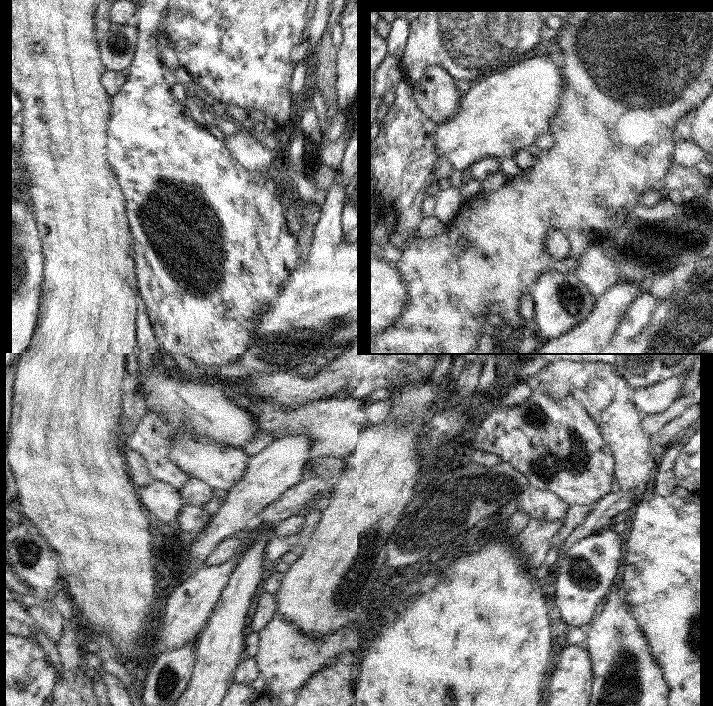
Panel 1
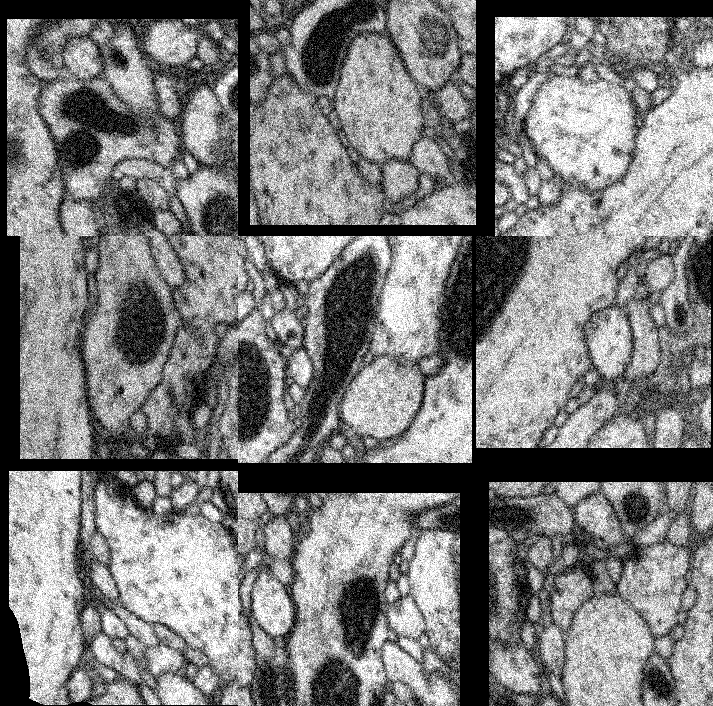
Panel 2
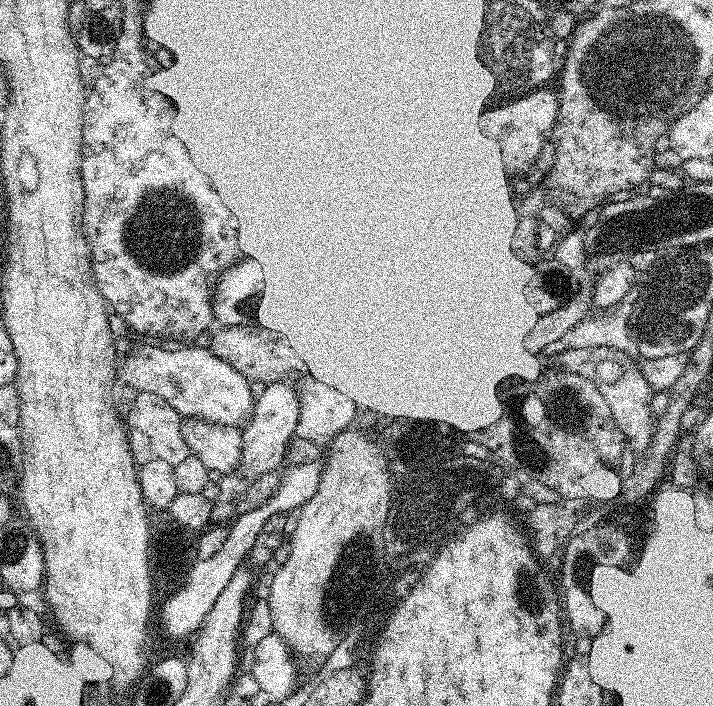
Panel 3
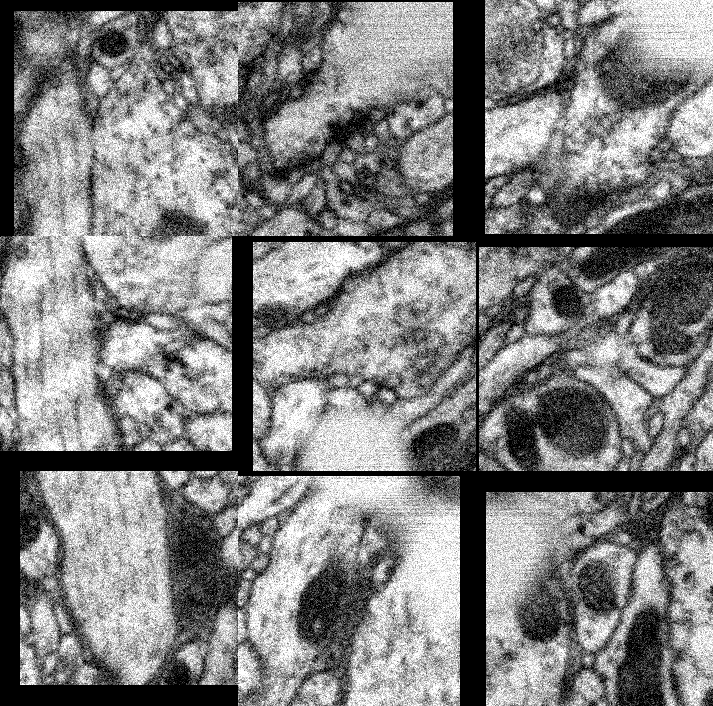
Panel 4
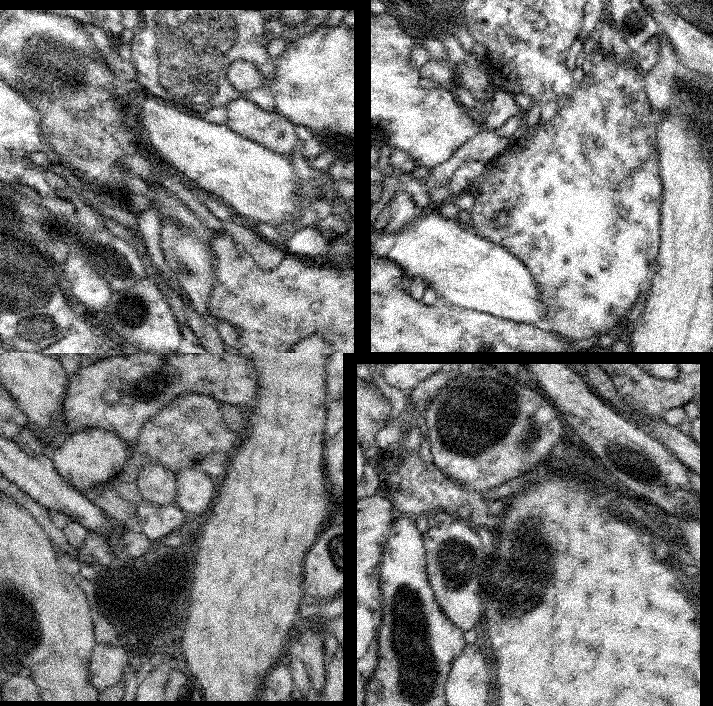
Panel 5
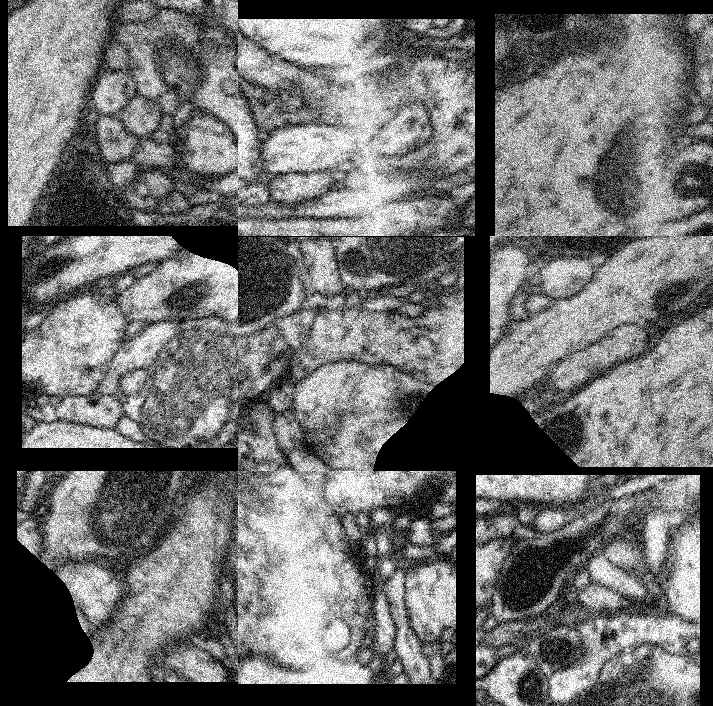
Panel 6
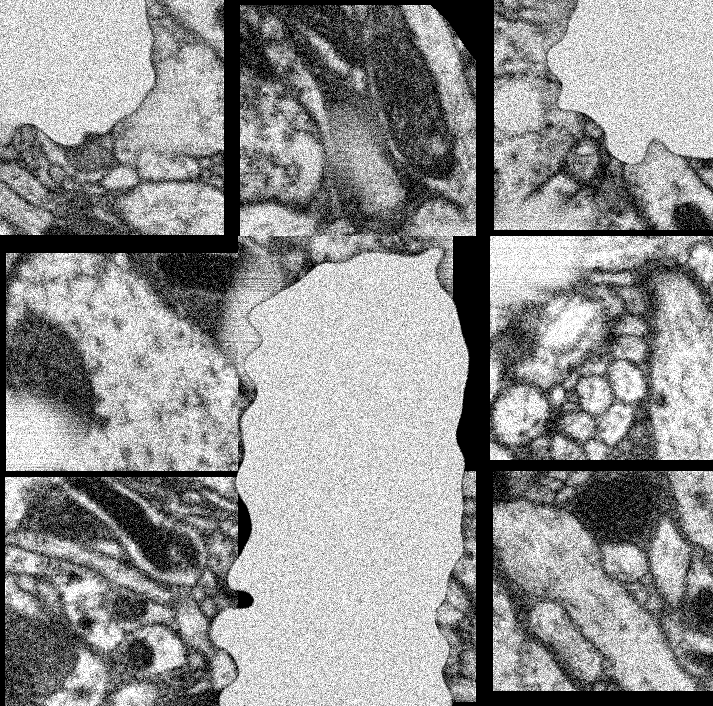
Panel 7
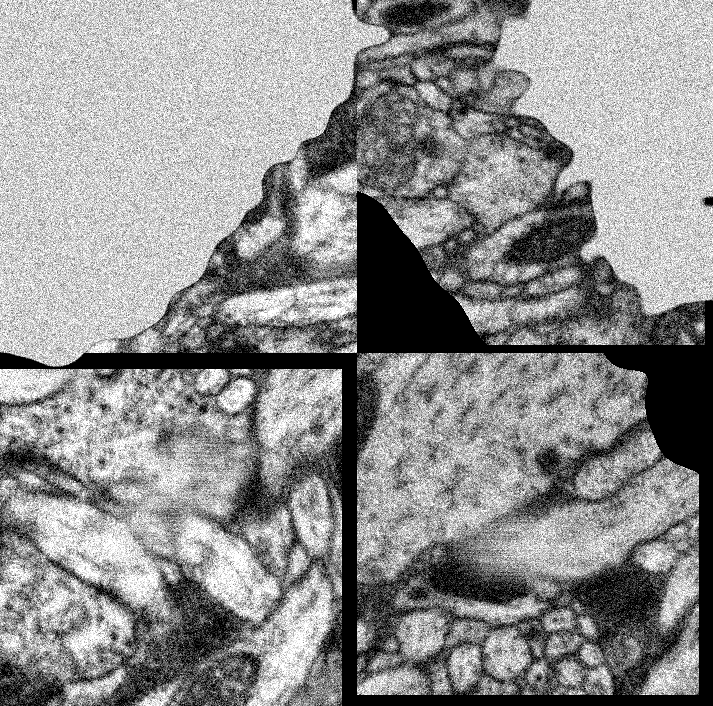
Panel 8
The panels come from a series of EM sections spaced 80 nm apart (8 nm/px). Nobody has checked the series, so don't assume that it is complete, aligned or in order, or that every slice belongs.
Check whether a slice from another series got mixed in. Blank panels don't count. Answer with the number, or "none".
2

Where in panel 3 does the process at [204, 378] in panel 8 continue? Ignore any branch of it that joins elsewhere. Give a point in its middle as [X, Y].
[192, 476]

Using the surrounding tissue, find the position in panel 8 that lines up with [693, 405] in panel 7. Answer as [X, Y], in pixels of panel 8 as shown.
[298, 392]

